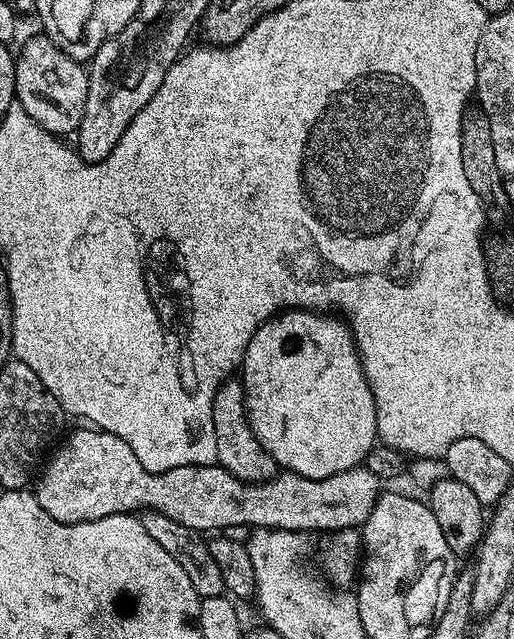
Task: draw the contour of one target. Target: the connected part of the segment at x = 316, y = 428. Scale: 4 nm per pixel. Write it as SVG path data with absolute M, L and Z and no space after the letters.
M289 309L273 315L266 324L258 327L254 339L250 339L242 362L244 394L248 404L248 418L254 435L262 443L262 447L266 447L266 451L274 458L281 470L297 473L310 479L326 479L330 475L338 475L338 471L350 471L363 466L368 460L368 453L378 443L374 395L370 391L370 383L364 374L364 368L360 362L360 352L356 349L356 340L352 337L352 330L348 328L347 320L341 319L339 316L336 316L337 318L327 316L330 316L327 312L310 309Z

